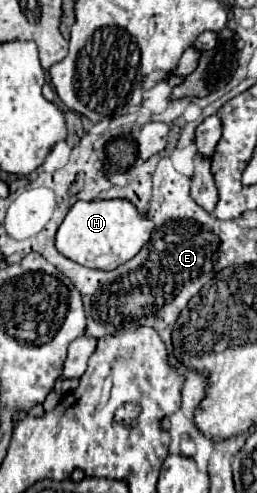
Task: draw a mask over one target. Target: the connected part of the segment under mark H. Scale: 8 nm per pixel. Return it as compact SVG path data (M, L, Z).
M91 200L75 202L61 222L55 246L69 260L97 270L115 270L125 264L149 242L153 224L137 212L137 208L127 200Z

